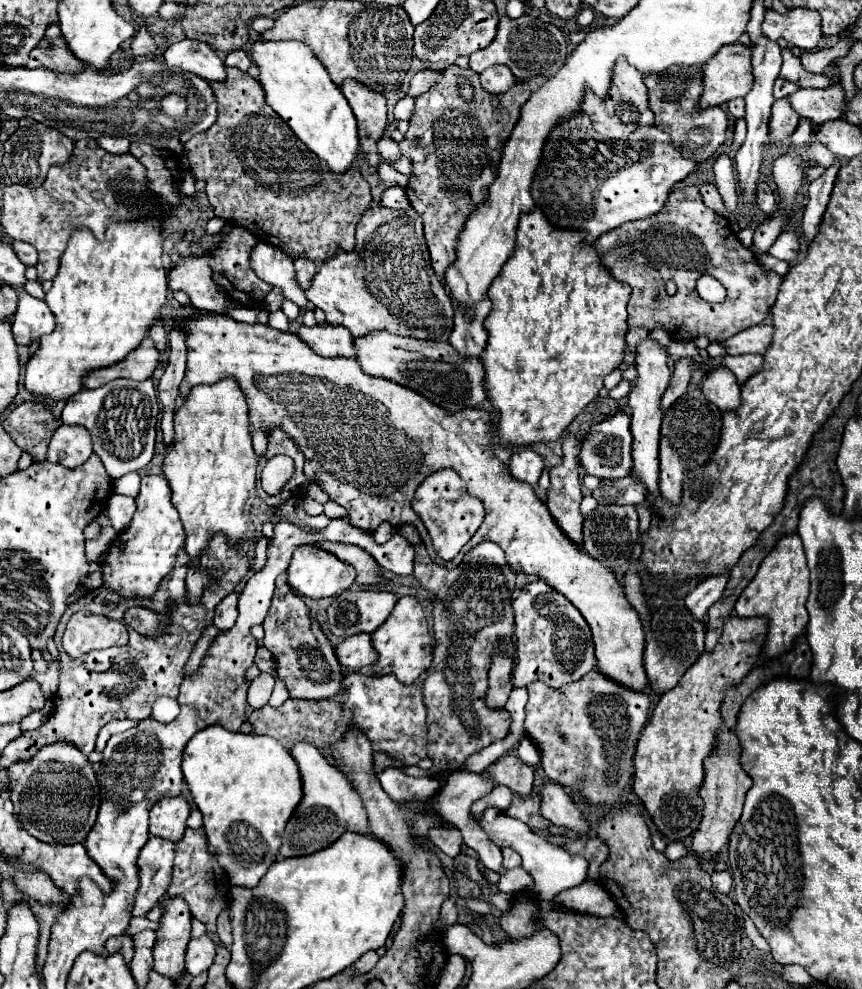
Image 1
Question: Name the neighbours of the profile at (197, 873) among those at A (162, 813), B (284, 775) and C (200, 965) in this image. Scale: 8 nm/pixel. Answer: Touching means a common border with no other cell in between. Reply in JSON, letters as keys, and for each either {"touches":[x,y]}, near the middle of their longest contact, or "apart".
{"A":{"touches":[182,836]},"B":{"touches":[216,857]},"C":{"touches":[210,938]}}

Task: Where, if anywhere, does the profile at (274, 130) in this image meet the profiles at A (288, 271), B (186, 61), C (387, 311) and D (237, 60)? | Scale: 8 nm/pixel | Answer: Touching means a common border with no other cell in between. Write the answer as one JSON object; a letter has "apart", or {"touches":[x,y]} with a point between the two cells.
{"A":{"touches":[277,246]},"B":{"touches":[221,81]},"C":{"touches":[355,231]},"D":{"touches":[236,67]}}

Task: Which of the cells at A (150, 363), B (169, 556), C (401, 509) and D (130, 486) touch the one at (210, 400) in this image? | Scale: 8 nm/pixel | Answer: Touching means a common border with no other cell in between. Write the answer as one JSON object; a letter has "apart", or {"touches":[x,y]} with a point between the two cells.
{"A":"apart","B":{"touches":[175,508]},"C":{"touches":[239,388]},"D":"apart"}

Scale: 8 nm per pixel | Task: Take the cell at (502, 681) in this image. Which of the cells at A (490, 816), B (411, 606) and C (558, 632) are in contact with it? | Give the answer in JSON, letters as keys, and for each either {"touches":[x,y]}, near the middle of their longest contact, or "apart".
{"A":"apart","B":"apart","C":{"touches":[510,673]}}

